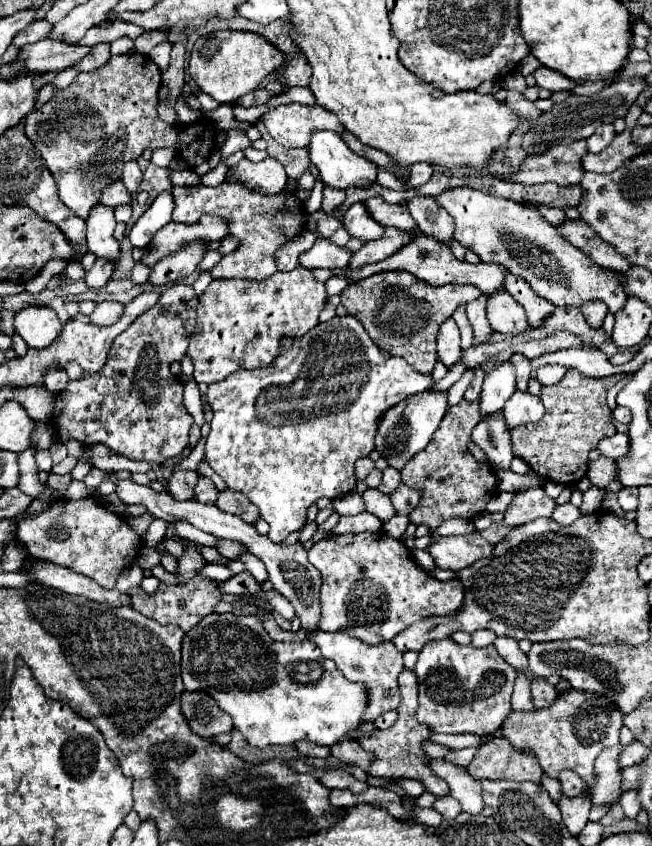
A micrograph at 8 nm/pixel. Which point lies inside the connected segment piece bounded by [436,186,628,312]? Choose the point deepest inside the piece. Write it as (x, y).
(501, 231)

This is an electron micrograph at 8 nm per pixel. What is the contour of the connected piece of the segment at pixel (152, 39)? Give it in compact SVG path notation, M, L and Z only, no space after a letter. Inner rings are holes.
M148 30L134 40L134 46L136 46L136 52L148 54L156 44L166 42L166 40L168 40L168 34L164 30Z

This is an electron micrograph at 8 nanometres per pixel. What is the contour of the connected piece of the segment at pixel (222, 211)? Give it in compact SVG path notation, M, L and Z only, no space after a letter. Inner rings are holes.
M224 180L220 186L174 186L172 190L176 208L172 214L174 222L194 224L204 214L218 216L226 222L228 234L238 240L238 248L226 256L210 270L212 278L248 278L248 280L266 280L278 268L274 264L274 252L290 242L294 236L304 230L304 208L302 202L290 192L282 190L278 194L264 194L260 190L250 190L240 182Z

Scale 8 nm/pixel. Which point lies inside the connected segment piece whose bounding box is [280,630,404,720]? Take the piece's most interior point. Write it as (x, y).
(378, 666)

